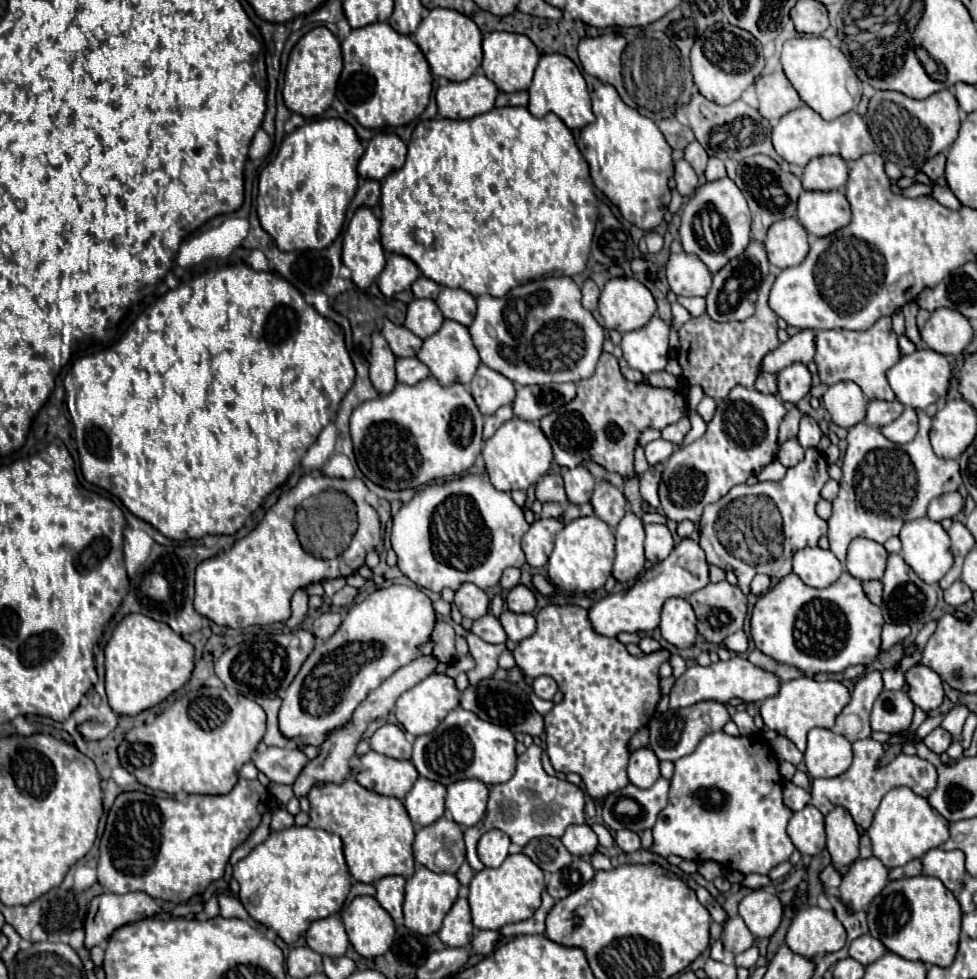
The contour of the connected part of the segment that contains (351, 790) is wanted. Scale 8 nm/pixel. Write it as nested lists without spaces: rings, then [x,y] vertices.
[[[346,777],[342,783],[324,783],[324,787],[312,787],[308,793],[310,819],[316,827],[340,835],[344,843],[344,857],[350,875],[362,883],[376,883],[386,875],[410,877],[414,873],[412,841],[414,825],[404,811],[404,803],[396,797],[376,795],[366,787],[360,787],[356,779]]]

